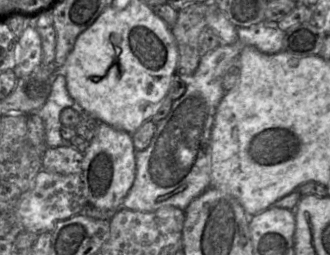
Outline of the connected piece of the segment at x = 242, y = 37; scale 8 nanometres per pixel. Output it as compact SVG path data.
M263 21L250 27L238 27L237 41L234 44L220 44L214 50L202 54L199 65L192 75L180 75L186 84L184 94L173 101L168 115L156 123L156 130L149 146L135 153L135 179L122 202L122 207L128 210L153 212L163 207L177 207L185 210L192 200L200 196L210 185L211 175L211 130L217 107L225 94L223 77L227 68L239 60L241 49L245 45L256 47L265 54L275 54L282 51L285 32L277 27L276 22Z

